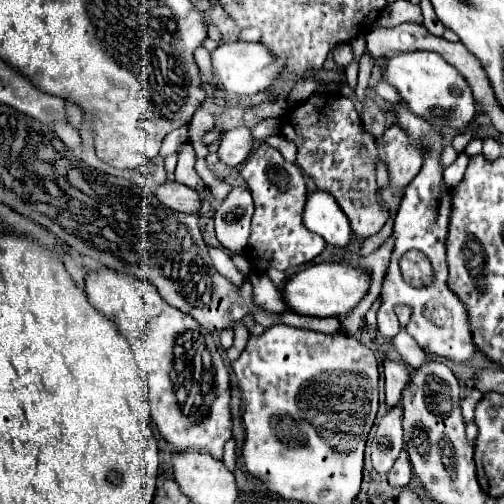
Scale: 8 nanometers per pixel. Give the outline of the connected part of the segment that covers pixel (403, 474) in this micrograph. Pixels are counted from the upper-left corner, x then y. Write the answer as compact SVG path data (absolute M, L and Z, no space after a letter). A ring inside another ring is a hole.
M402 450L396 464L388 472L388 484L394 486L394 488L404 488L410 482L410 478L412 478L412 466L408 462L406 450Z

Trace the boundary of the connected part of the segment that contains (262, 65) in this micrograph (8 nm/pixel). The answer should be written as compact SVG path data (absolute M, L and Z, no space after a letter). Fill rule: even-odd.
M224 42L212 52L212 62L216 76L228 94L248 96L268 90L278 78L284 76L286 54L272 54L272 50L262 42Z

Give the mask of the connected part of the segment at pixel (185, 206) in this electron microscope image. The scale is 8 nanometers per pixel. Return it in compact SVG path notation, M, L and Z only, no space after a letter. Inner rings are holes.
M178 182L162 184L158 188L156 196L160 198L160 202L164 202L164 206L168 206L170 210L176 210L176 212L198 214L202 208L202 198L192 188L178 184Z

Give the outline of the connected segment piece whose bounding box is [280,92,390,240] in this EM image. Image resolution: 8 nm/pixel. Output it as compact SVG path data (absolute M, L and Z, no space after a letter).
M322 92L320 96L308 98L280 118L280 136L296 144L296 164L318 188L334 196L360 240L380 232L390 214L380 202L380 188L376 184L378 146L376 138L364 130L352 98L338 92Z

